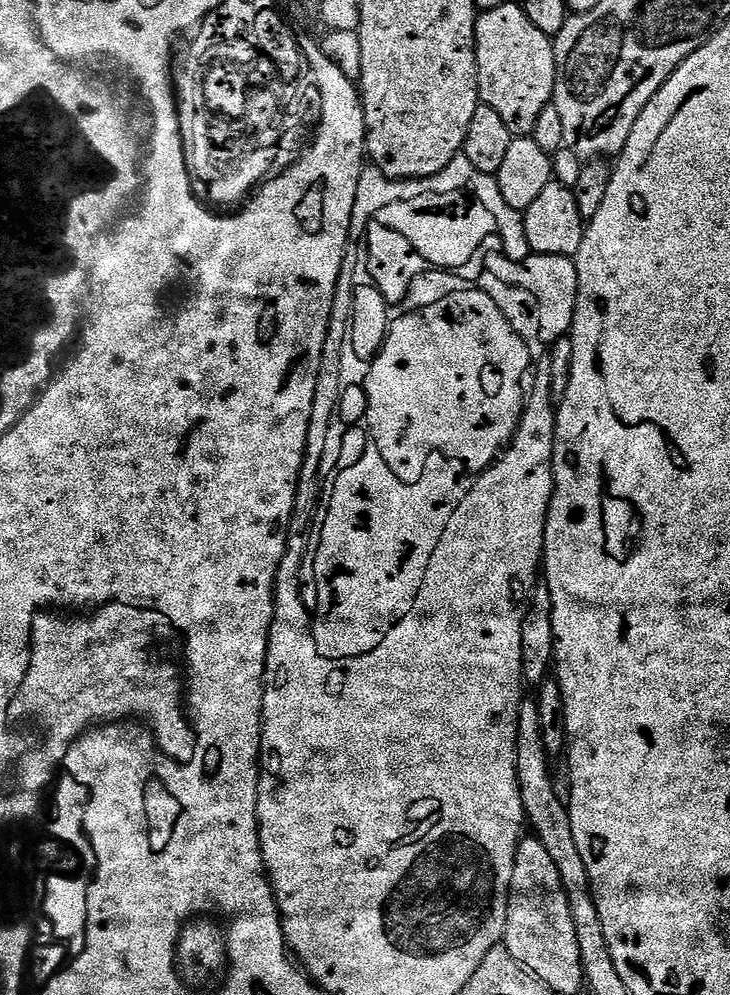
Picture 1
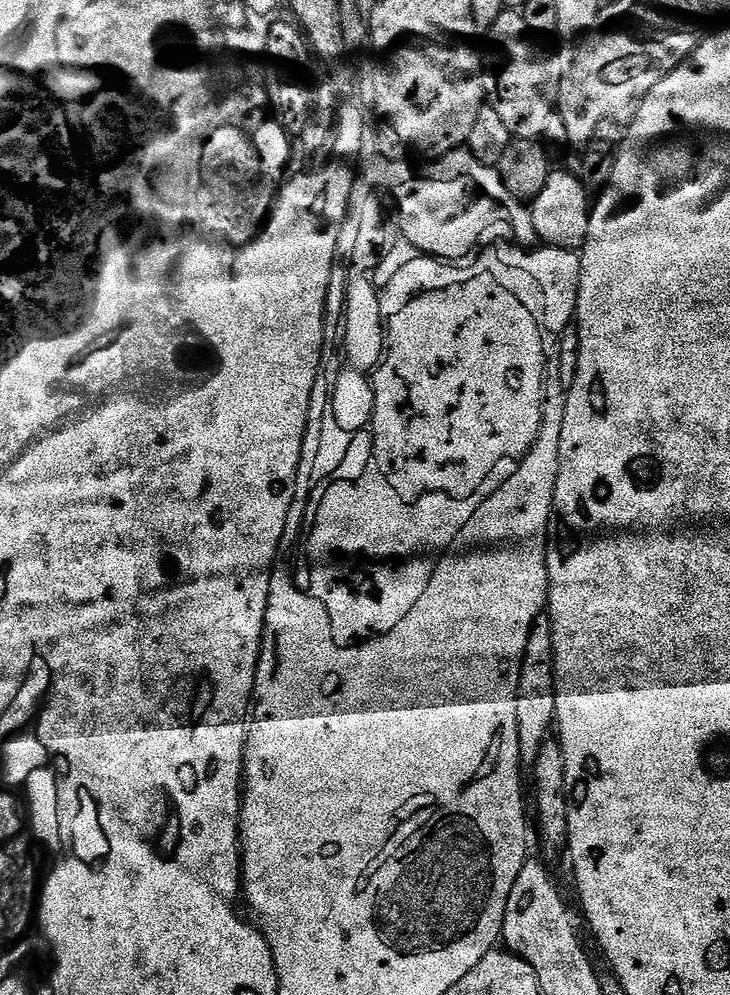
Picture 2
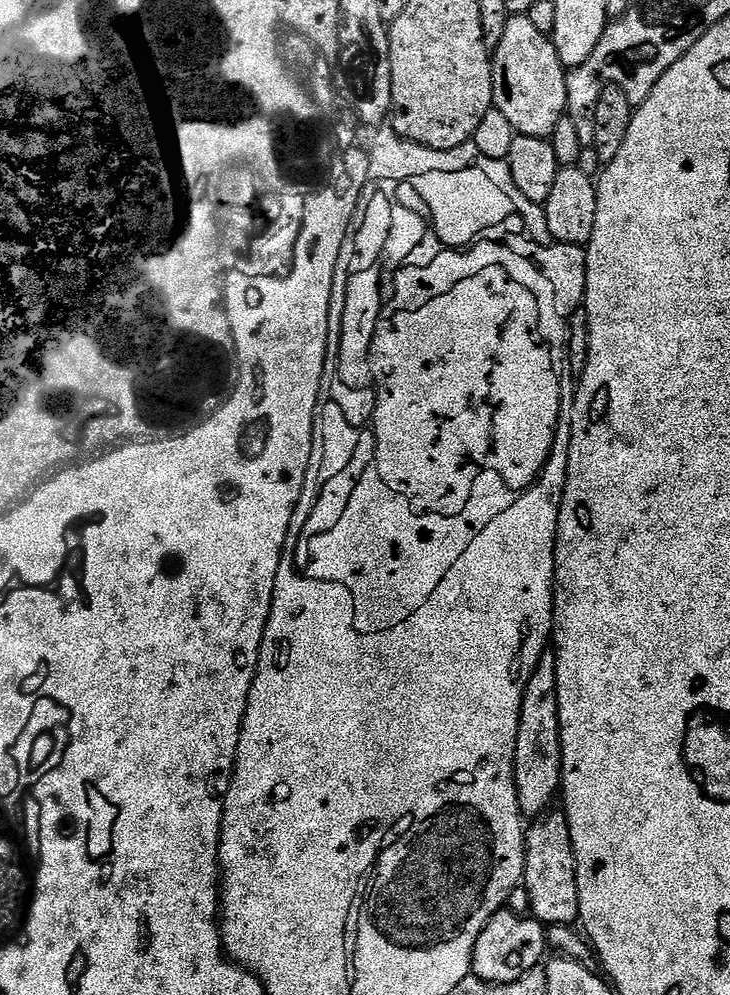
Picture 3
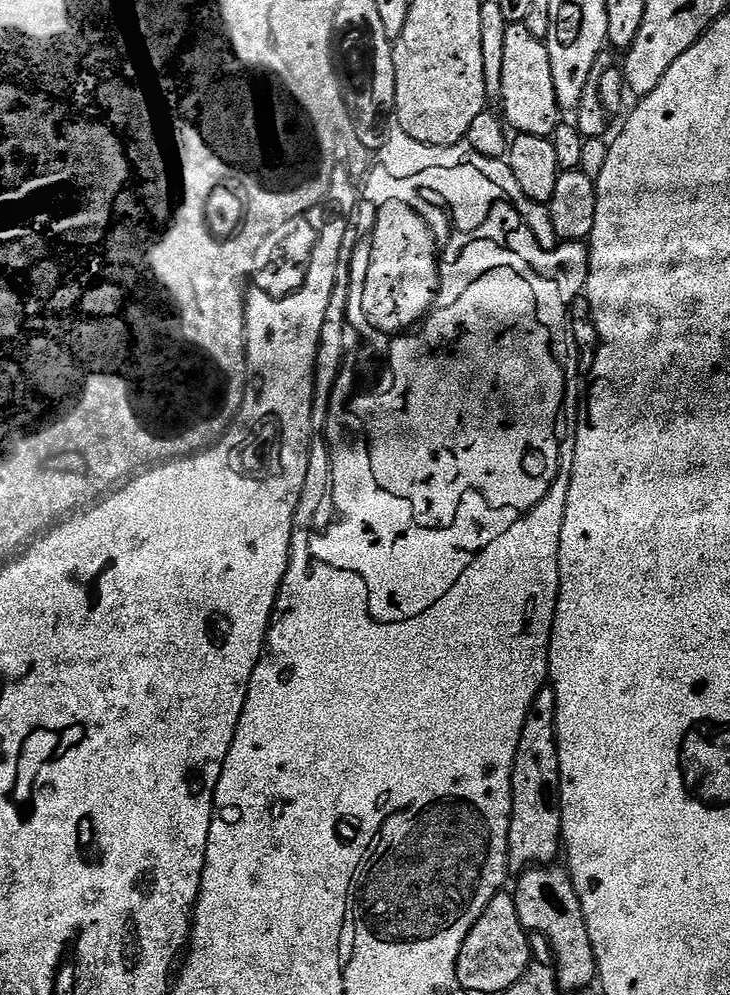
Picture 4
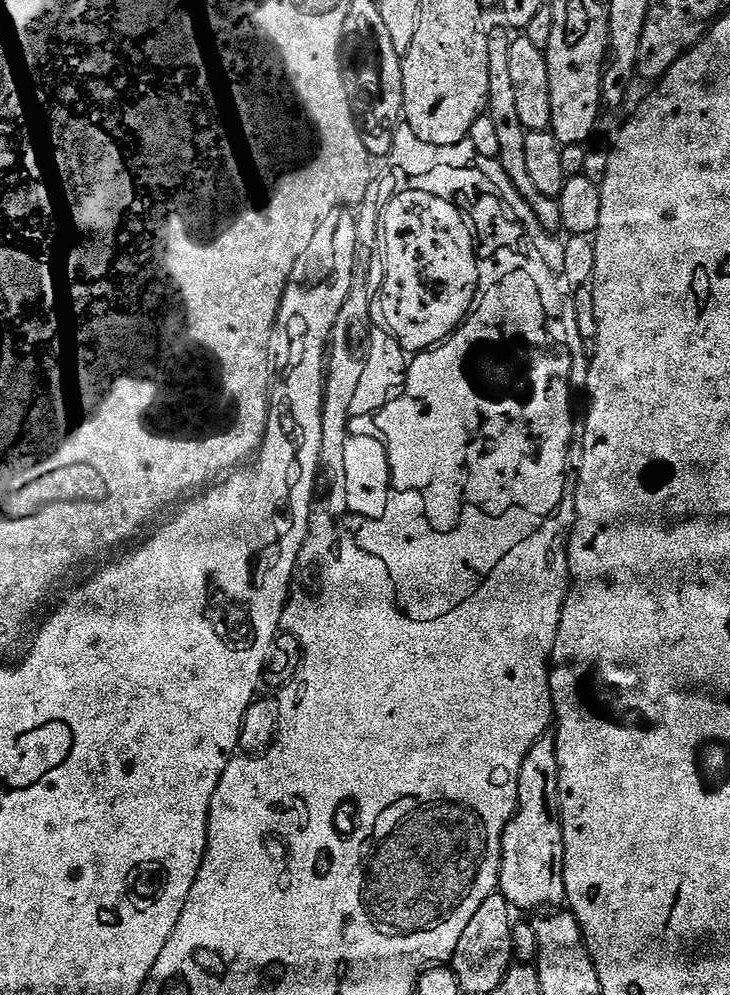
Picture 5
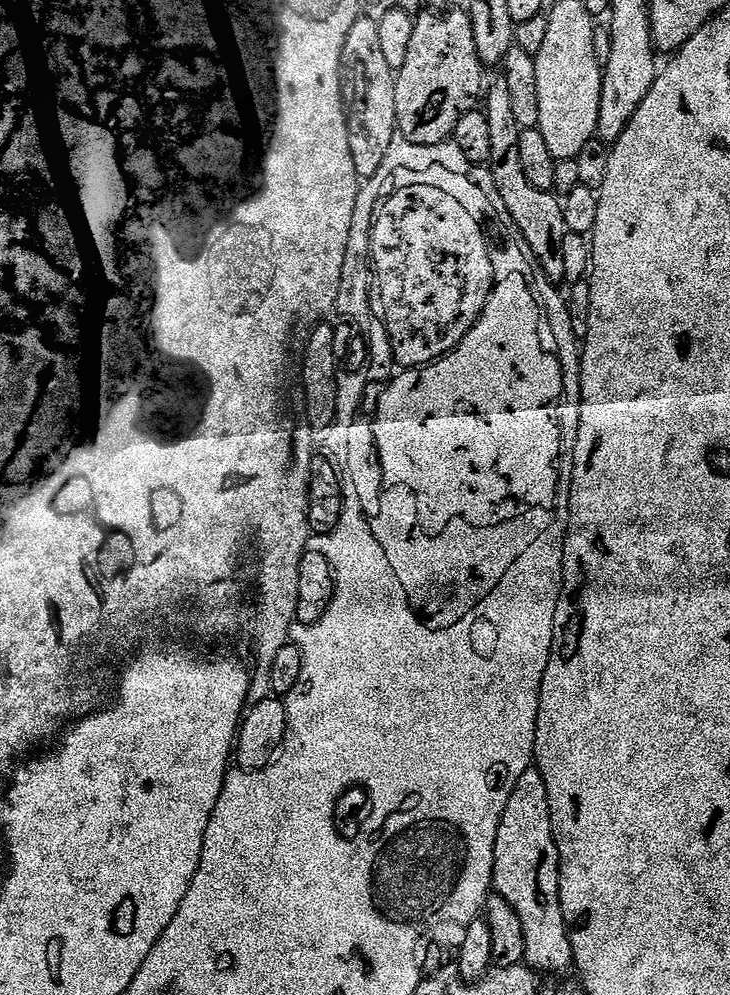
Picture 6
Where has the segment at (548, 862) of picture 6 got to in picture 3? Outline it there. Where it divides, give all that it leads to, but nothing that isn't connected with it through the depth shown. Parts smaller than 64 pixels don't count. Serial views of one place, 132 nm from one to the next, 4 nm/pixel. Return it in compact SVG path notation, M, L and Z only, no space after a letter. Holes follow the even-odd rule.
M546 650L534 670L530 674L530 682L526 682L520 707L520 725L518 726L518 742L514 758L514 778L518 790L518 806L526 818L539 818L553 807L552 799L557 799L561 791L560 775L562 774L562 742L560 741L560 719L558 718L558 670L556 669L555 651Z

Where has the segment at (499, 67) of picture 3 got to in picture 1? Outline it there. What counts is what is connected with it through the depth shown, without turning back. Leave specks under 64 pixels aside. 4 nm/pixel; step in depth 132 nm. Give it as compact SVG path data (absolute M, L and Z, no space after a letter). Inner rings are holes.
M505 2L497 8L490 8L481 11L476 18L476 81L480 84L480 99L483 104L493 108L498 113L498 118L502 118L502 122L506 122L506 130L510 130L513 137L528 138L531 137L534 126L538 122L538 118L542 114L542 110L546 110L546 106L552 102L554 94L554 82L556 81L556 50L553 41L546 34L542 34L542 30L538 30L538 26L534 26L534 22L530 22L530 18L524 12L523 7L519 3Z

